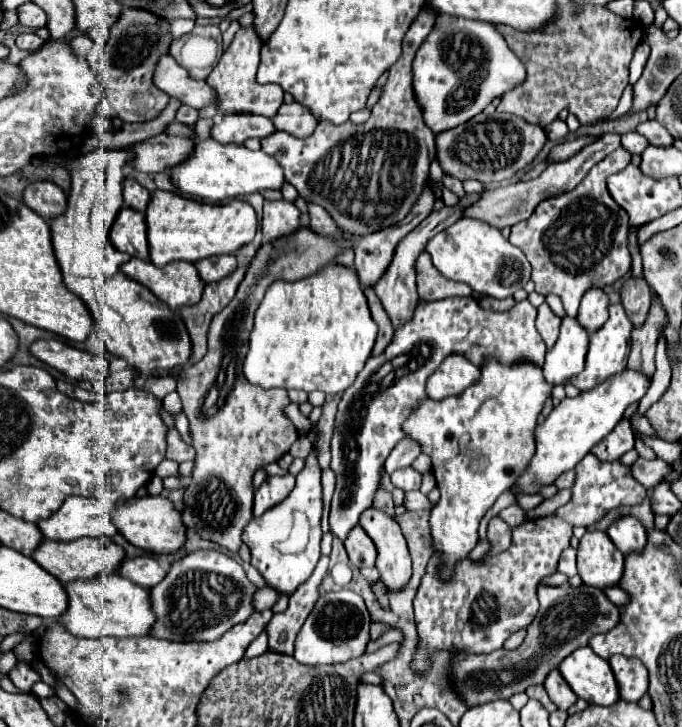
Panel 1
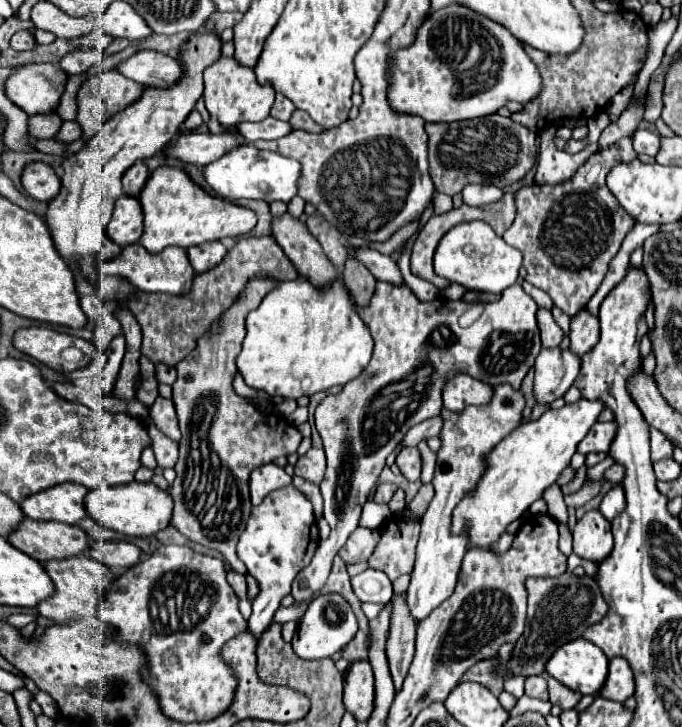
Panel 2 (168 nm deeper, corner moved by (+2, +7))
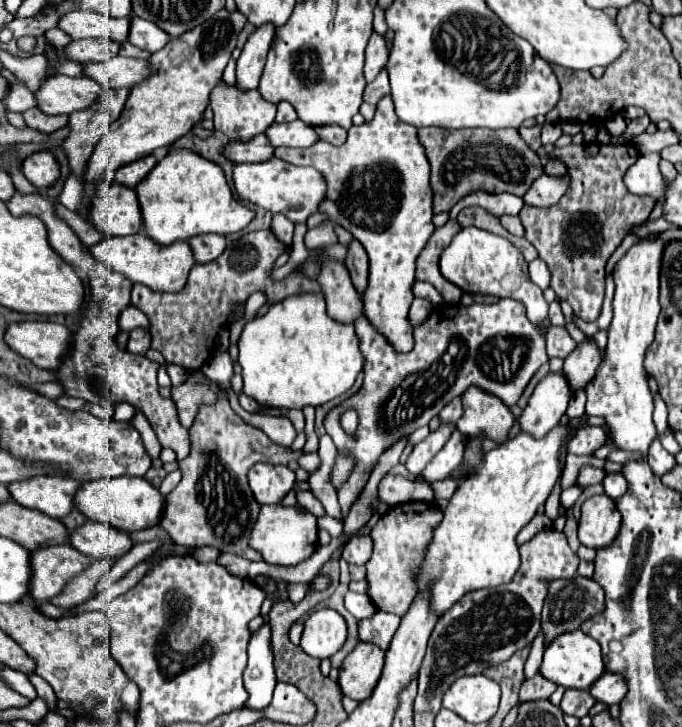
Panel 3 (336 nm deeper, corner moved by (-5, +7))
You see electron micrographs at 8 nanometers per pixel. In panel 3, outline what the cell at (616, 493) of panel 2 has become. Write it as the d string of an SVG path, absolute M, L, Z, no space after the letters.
M606 472L602 484L604 484L604 492L606 492L612 500L620 498L620 496L626 492L626 478L624 478L624 474Z

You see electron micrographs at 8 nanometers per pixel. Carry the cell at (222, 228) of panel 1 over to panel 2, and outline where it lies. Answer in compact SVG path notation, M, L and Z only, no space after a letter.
M157 168L147 180L139 202L145 214L145 230L139 242L153 254L165 250L167 246L187 250L211 240L239 238L249 234L257 224L253 210L207 194L203 188L191 182L181 168Z

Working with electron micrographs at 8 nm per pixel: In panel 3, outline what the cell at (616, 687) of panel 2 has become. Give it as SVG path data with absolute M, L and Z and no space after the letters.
M604 672L600 676L600 680L596 680L596 684L592 684L592 688L588 690L598 702L604 702L608 706L612 704L620 704L622 696L628 692L628 686L624 686L624 678L616 676L612 672Z

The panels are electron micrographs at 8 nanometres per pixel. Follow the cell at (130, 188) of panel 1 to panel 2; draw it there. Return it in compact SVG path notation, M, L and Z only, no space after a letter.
M143 162L133 164L123 176L123 194L137 198L145 186L145 180L147 180L147 166Z

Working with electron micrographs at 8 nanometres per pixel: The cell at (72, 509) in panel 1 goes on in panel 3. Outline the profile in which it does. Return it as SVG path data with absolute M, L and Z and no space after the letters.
M36 476L22 482L10 482L10 496L24 508L40 510L52 518L62 518L74 508L74 494L80 482L62 476Z

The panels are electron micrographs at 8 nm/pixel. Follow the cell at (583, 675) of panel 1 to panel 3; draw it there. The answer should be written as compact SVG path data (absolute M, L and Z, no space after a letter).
M574 630L574 632L562 634L562 636L556 636L556 640L552 640L548 644L548 648L544 650L544 658L542 658L538 672L546 680L550 680L558 686L588 690L604 674L600 644L594 638L590 638L588 634L584 634L582 630Z

